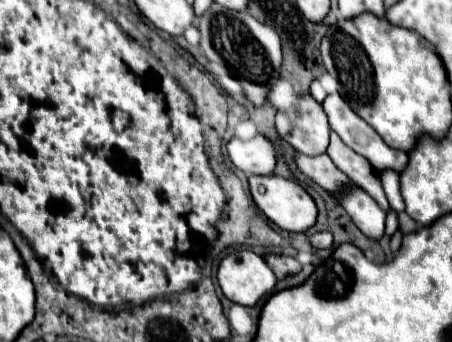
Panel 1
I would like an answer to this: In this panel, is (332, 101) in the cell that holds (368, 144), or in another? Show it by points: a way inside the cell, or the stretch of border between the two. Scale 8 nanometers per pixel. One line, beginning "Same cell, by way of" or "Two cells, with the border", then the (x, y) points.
Same cell, by way of (359, 133), (341, 123)

